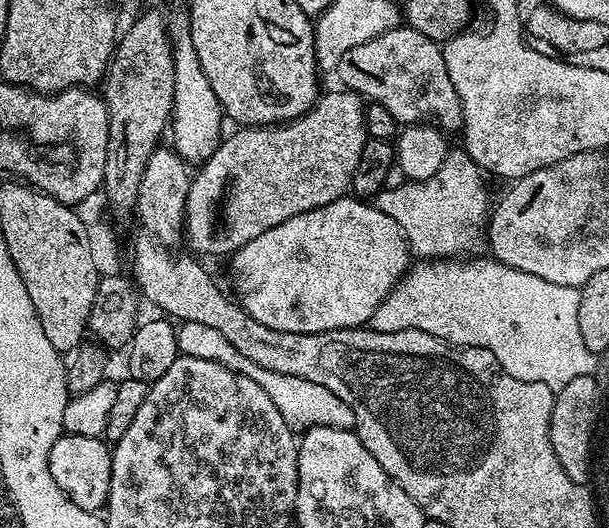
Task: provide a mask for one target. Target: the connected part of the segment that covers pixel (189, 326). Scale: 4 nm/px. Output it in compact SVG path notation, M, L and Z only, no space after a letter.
M180 322L176 326L177 351L182 357L194 357L195 359L211 359L223 363L228 369L234 369L237 373L247 375L247 379L255 379L267 395L271 395L271 403L279 407L279 415L295 431L304 431L322 425L323 427L339 427L340 429L353 429L353 412L335 391L327 387L319 387L319 383L311 383L307 379L299 379L295 375L281 375L279 371L269 371L267 367L261 367L259 363L253 363L247 359L247 355L237 351L235 347L215 331L215 327L207 327L204 323Z

